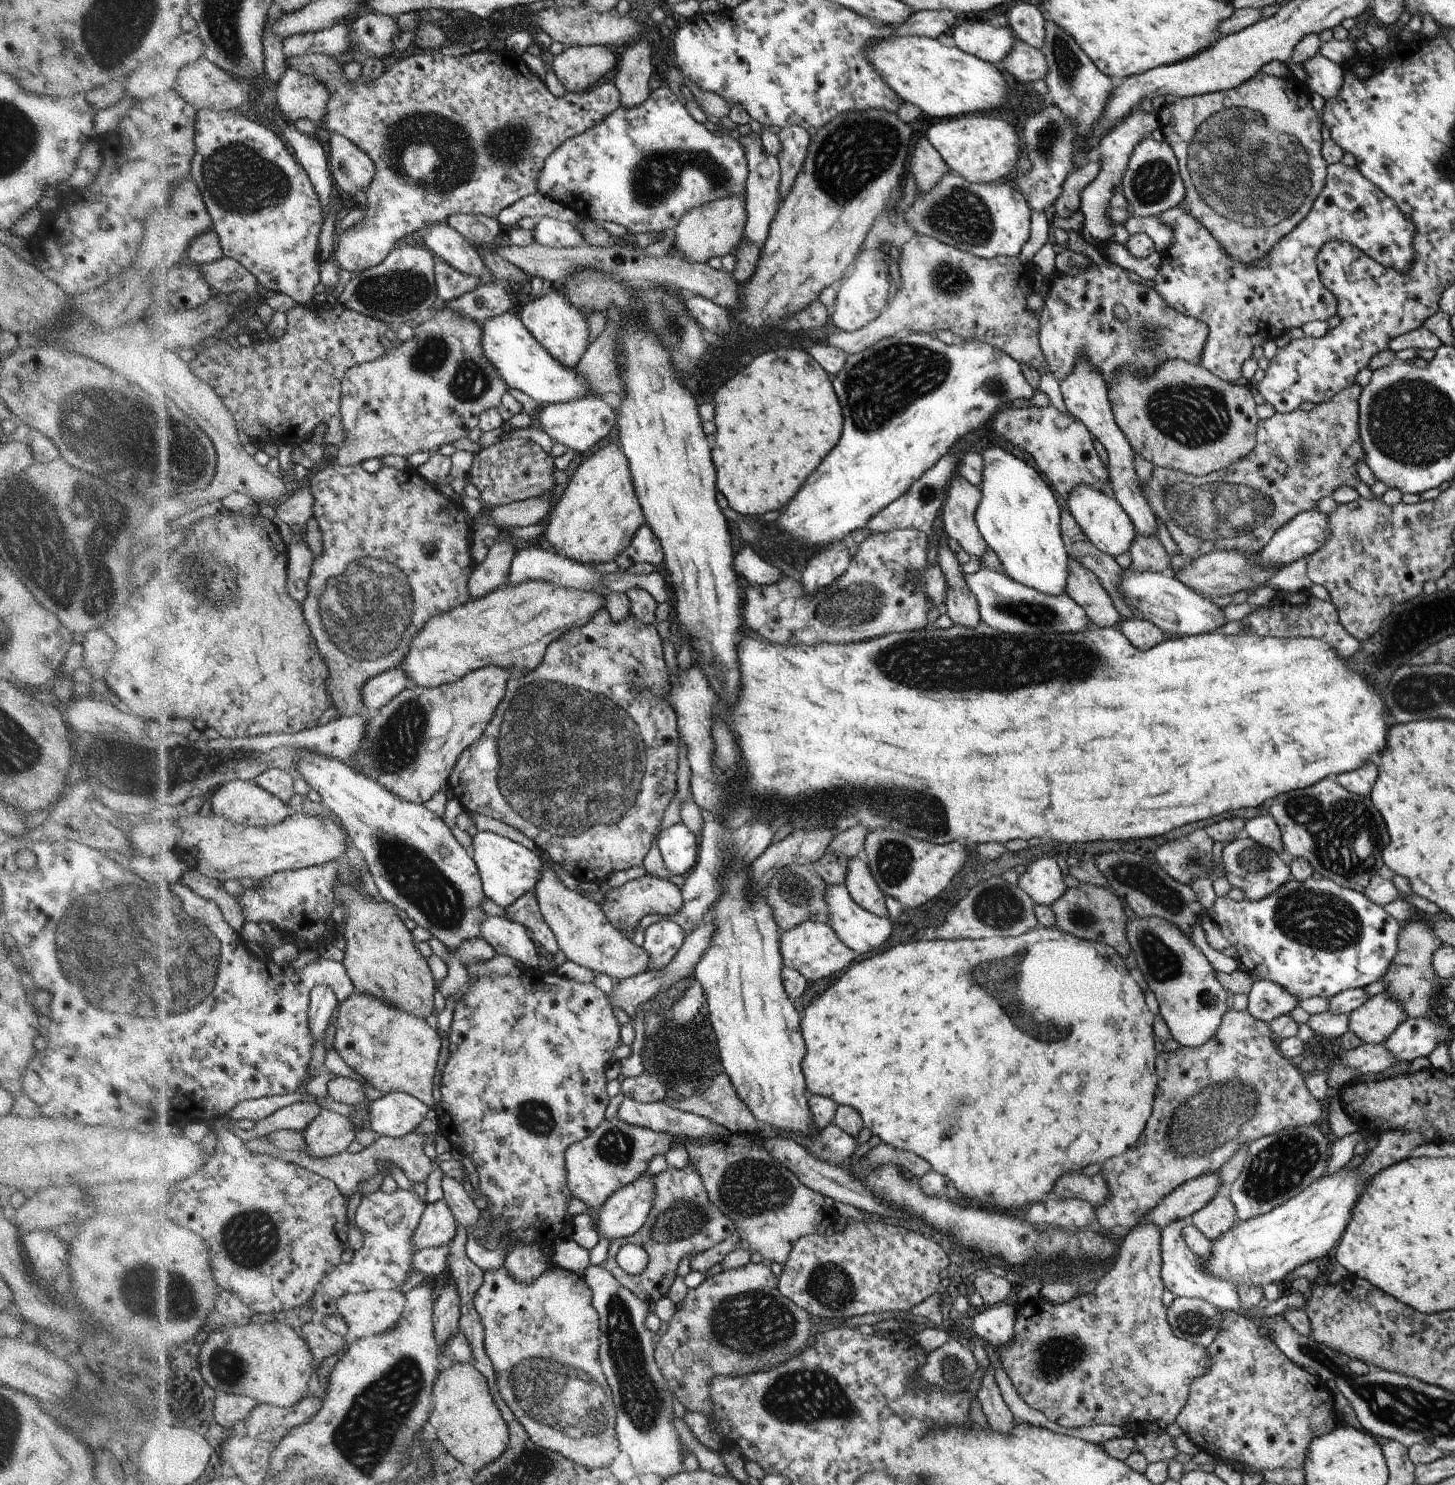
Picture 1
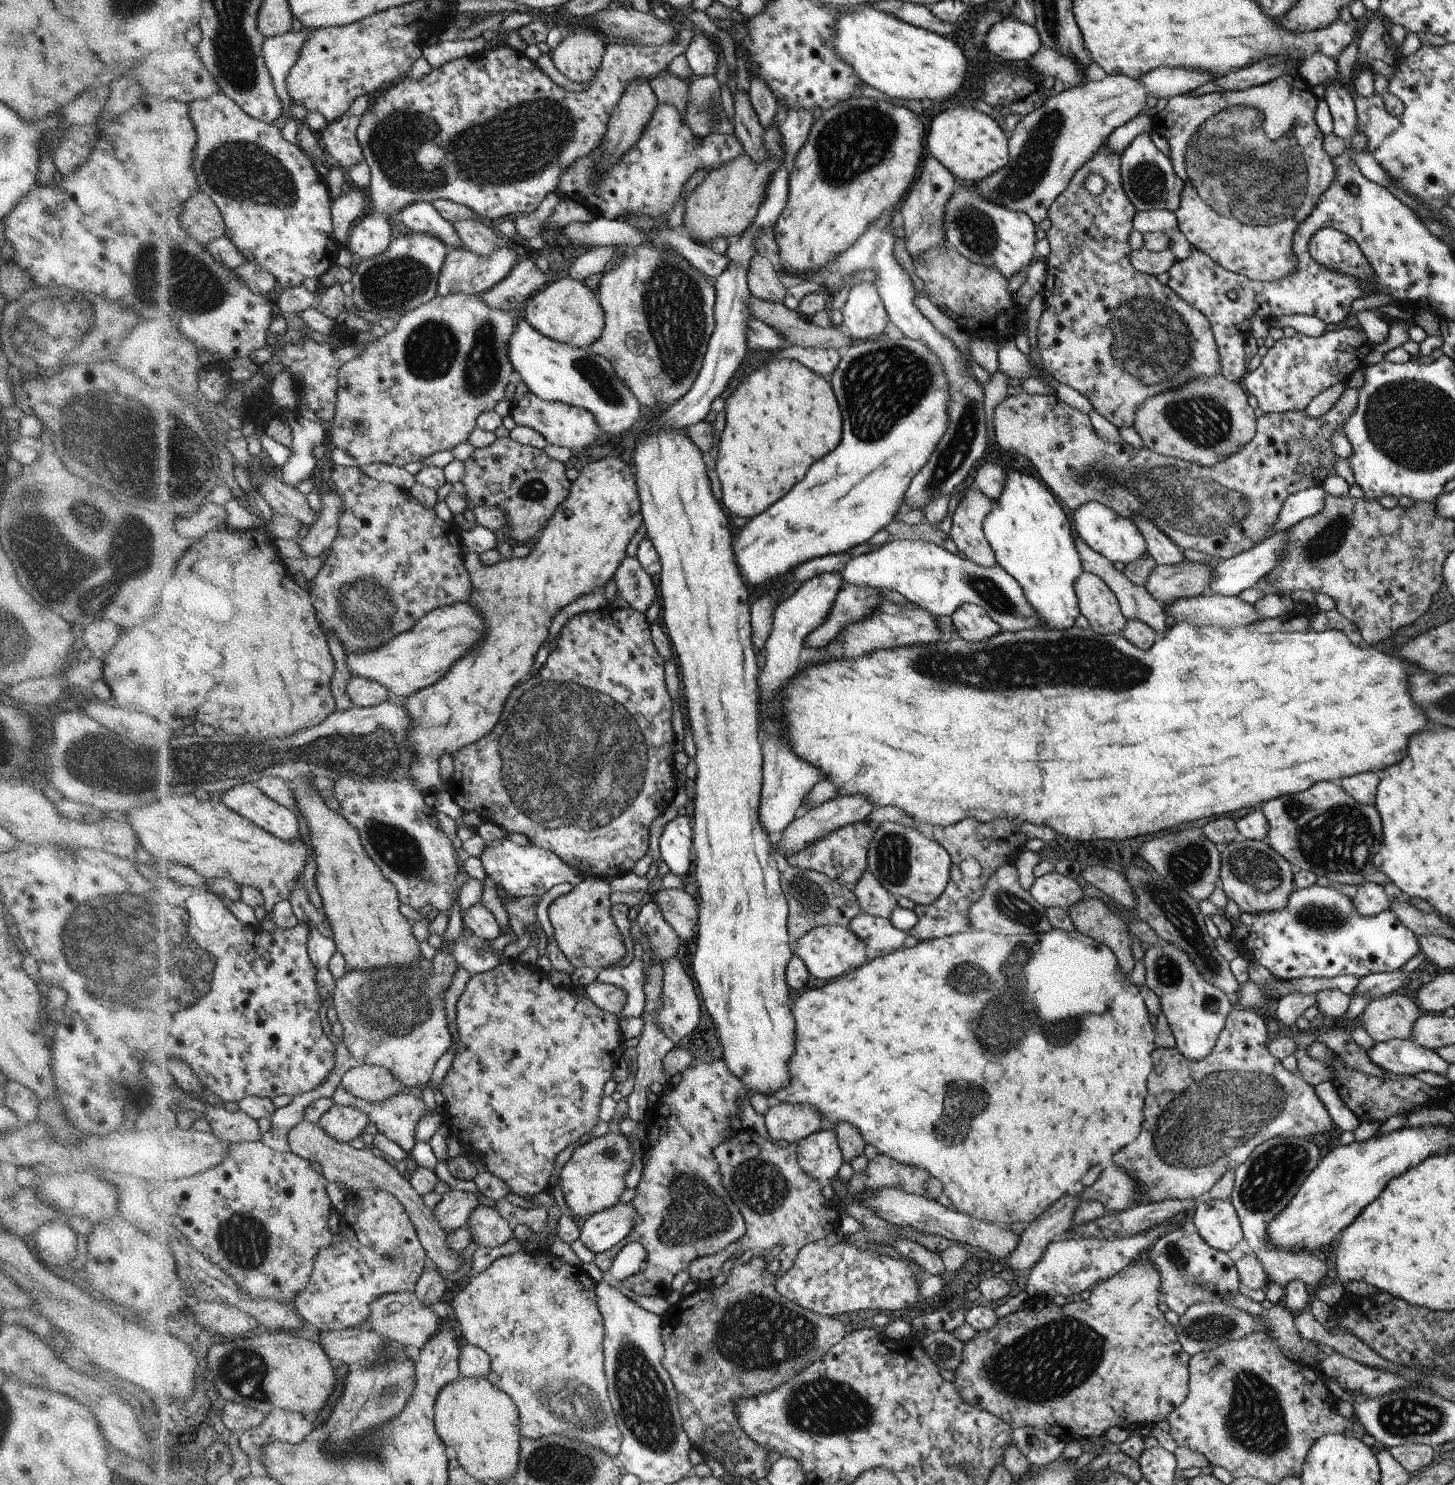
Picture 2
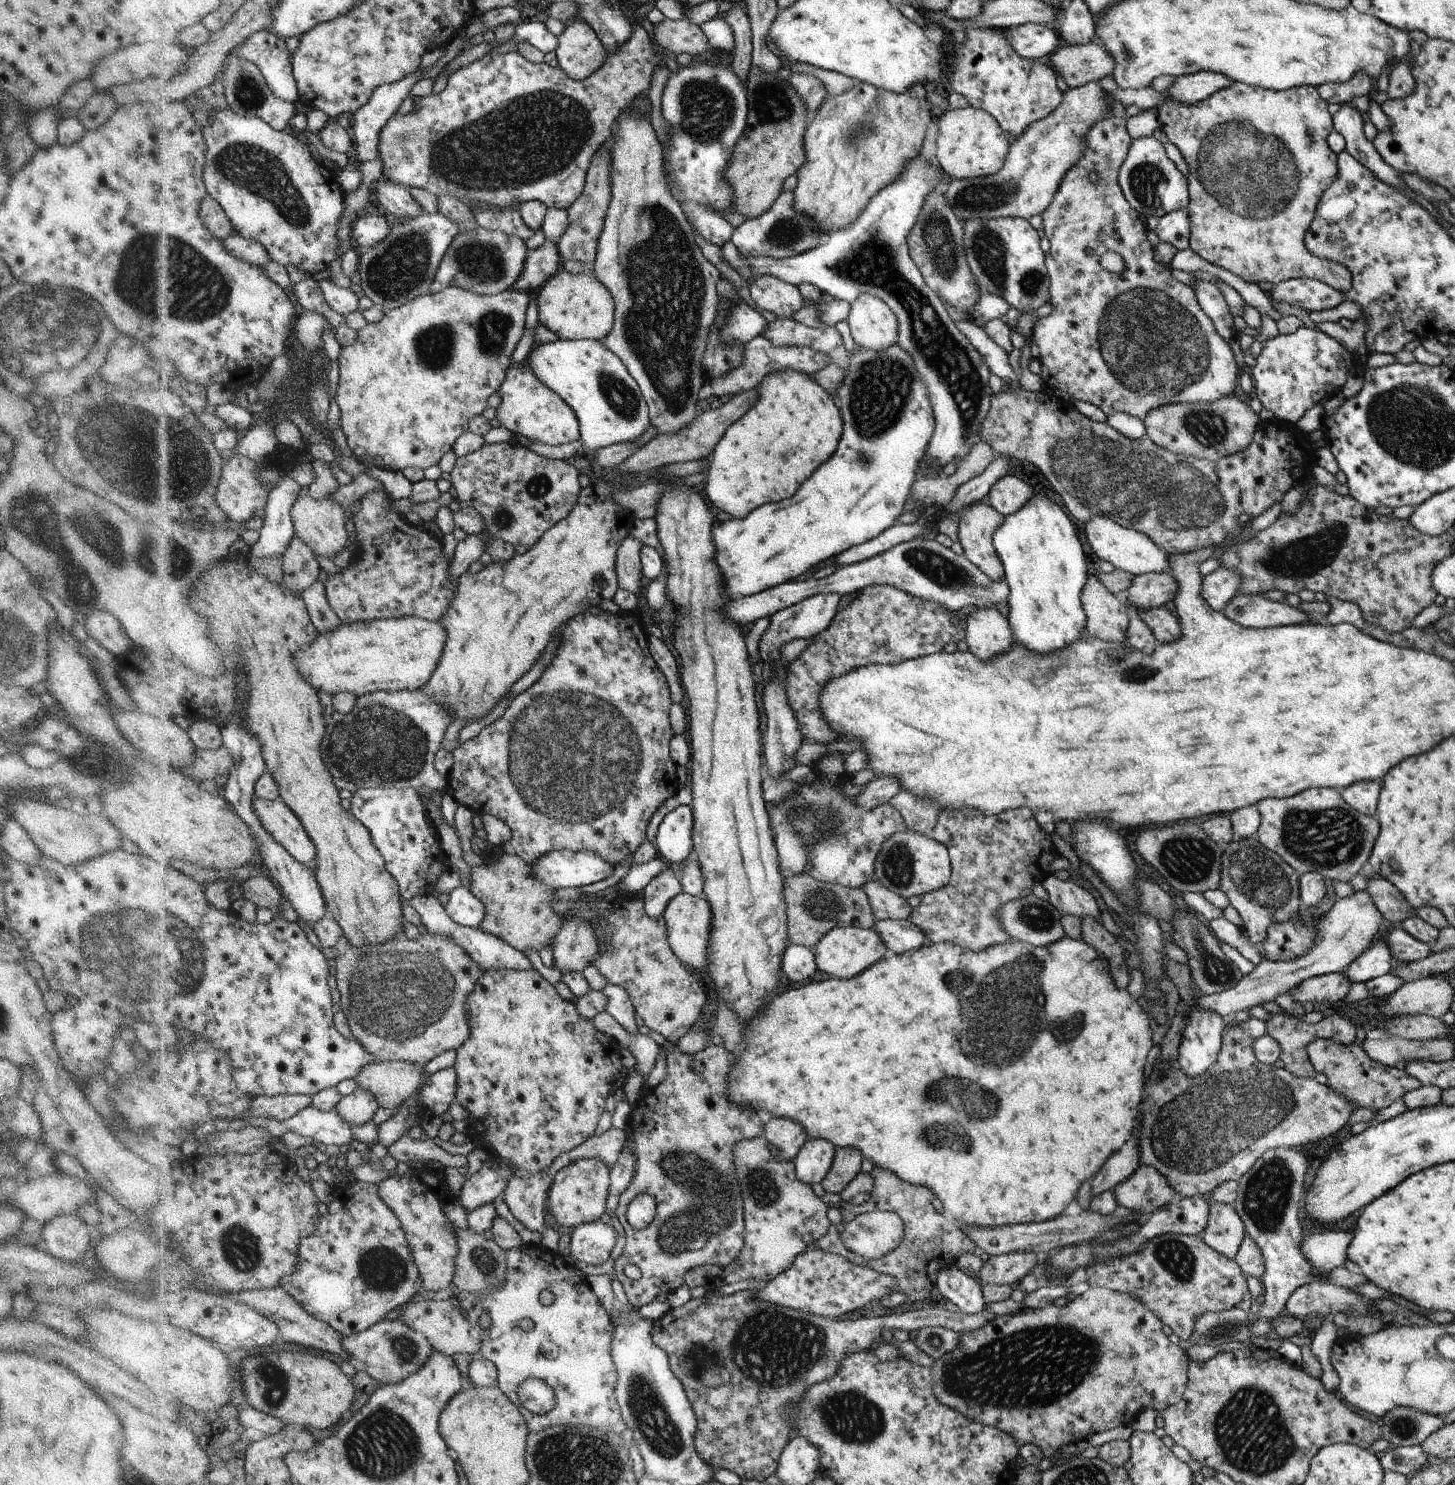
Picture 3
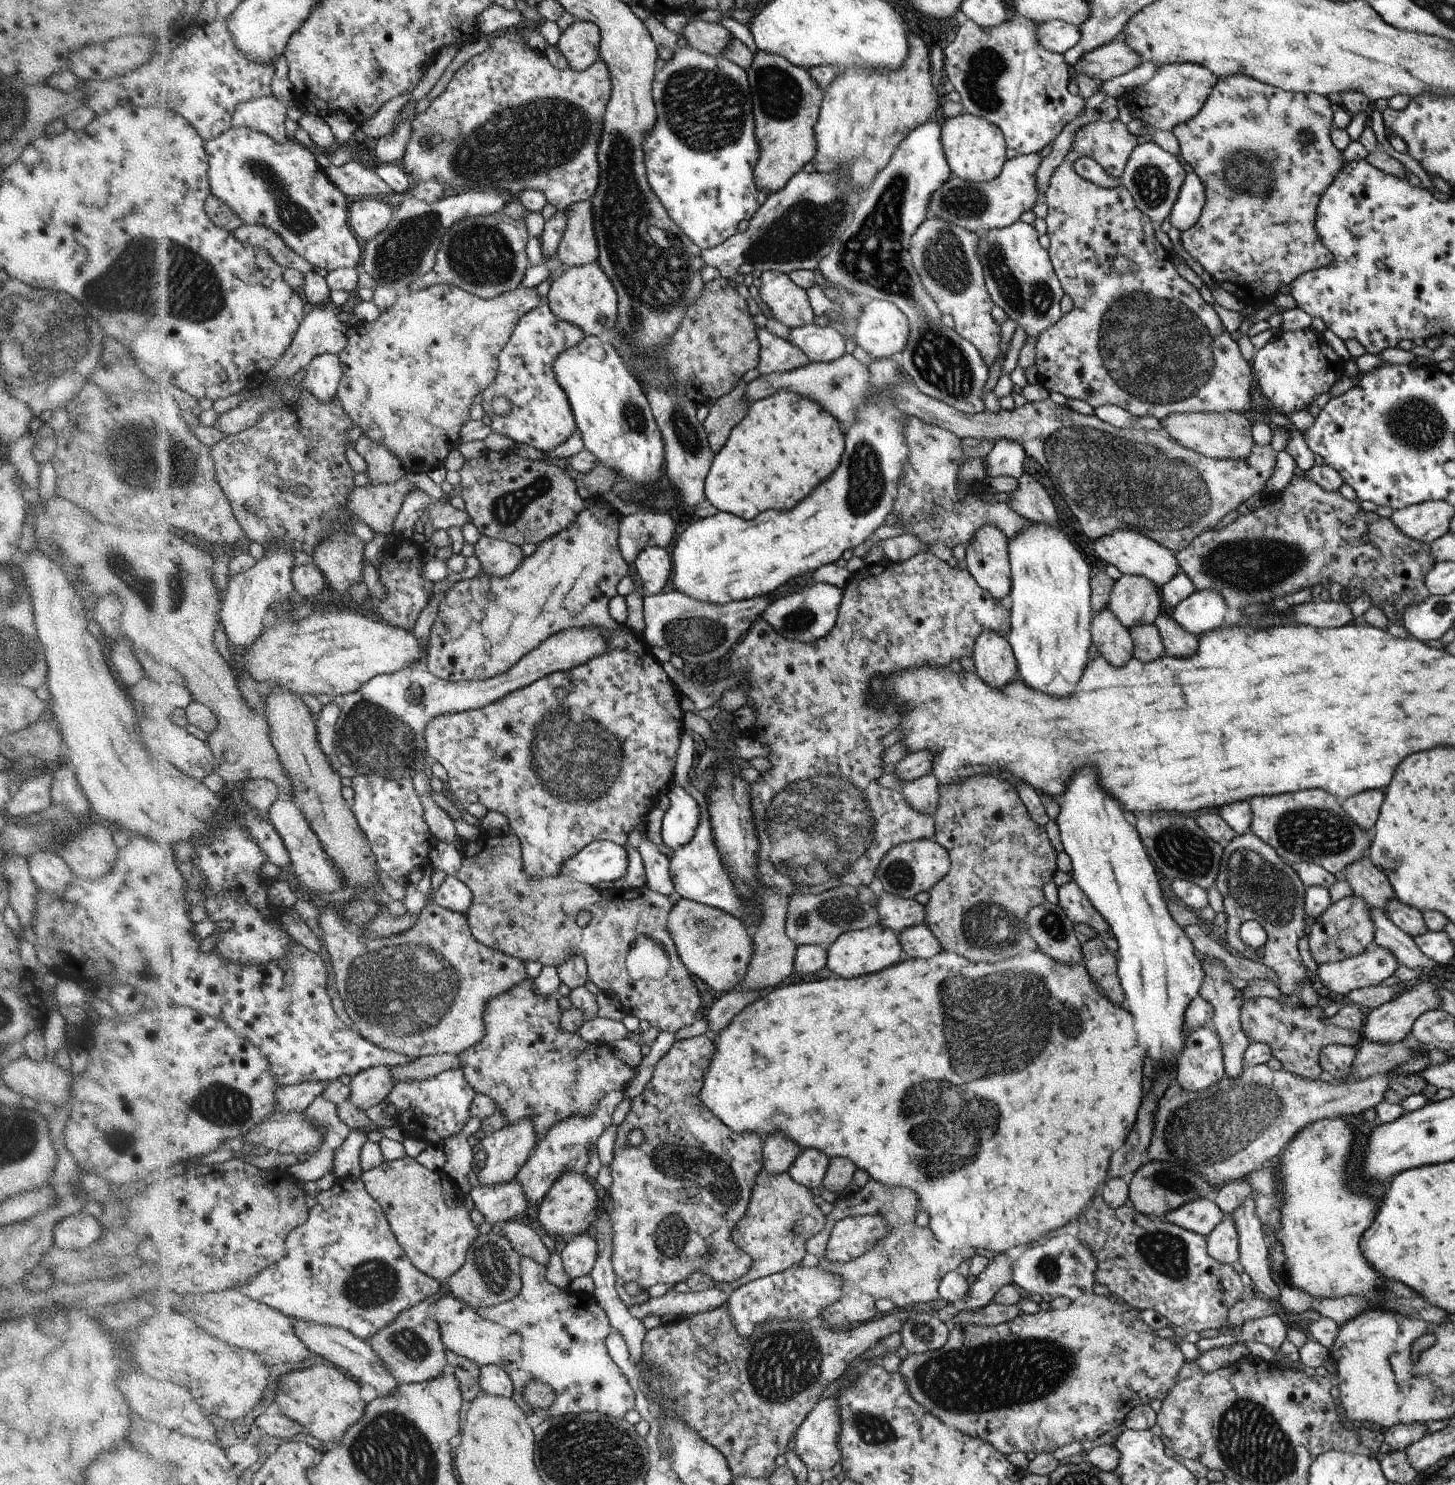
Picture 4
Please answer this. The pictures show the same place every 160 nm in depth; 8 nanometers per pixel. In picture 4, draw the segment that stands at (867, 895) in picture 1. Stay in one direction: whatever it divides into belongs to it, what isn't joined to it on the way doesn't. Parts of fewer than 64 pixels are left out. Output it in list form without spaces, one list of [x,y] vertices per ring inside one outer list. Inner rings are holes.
[[[882,891],[877,898],[877,911],[880,924],[897,934],[925,922],[924,905],[915,899],[902,898],[886,891]]]

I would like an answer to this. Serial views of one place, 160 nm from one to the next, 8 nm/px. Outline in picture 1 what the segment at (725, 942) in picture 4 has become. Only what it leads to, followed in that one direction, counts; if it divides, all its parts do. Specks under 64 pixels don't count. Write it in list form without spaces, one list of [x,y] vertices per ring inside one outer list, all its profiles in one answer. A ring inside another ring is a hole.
[[[650,873],[643,874],[641,877],[629,880],[601,894],[601,900],[598,902],[599,908],[606,915],[609,923],[622,934],[636,927],[641,918],[645,916],[654,914],[660,918],[666,918],[666,916],[673,915],[681,909],[683,903],[683,892],[679,881],[664,879]]]

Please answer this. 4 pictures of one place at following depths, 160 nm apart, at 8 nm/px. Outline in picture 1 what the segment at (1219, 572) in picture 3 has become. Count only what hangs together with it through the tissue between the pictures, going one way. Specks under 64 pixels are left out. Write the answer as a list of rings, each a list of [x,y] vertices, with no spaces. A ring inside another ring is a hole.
[[[1316,508],[1301,512],[1278,530],[1271,542],[1259,552],[1261,565],[1280,565],[1298,561],[1315,553],[1329,539],[1329,516]]]

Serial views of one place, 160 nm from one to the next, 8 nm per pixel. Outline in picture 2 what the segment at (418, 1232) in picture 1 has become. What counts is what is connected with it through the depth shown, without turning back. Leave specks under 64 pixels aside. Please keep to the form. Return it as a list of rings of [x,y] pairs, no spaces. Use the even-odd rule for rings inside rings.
[[[448,1190],[432,1209],[434,1218],[450,1234],[467,1226],[469,1216],[478,1205],[480,1204],[474,1194],[468,1191]]]

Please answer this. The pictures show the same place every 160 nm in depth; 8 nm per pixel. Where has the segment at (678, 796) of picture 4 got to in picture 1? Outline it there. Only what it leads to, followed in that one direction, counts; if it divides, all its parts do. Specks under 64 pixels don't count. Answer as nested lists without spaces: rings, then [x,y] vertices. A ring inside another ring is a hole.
[[[678,823],[661,832],[658,848],[666,868],[675,876],[690,872],[698,858],[699,845],[694,835],[684,823]]]

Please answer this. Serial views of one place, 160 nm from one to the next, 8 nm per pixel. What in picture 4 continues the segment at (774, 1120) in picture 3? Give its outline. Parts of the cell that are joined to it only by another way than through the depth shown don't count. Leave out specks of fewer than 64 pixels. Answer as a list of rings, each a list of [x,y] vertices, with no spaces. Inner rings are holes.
[[[770,1133],[765,1141],[764,1168],[773,1175],[789,1170],[802,1152],[798,1143],[782,1133]]]

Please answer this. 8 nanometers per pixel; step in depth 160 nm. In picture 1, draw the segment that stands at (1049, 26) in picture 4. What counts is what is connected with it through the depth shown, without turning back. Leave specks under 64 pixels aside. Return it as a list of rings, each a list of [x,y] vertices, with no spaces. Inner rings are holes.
[[[964,21],[954,26],[950,34],[962,52],[995,64],[1000,64],[1017,41],[1009,26],[995,28],[986,21]]]

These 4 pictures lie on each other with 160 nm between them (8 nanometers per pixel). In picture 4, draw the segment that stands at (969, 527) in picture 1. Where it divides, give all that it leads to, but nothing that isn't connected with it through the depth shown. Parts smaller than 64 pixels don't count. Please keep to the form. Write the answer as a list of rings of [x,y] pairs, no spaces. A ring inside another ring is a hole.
[[[997,525],[981,526],[965,548],[963,563],[974,580],[1000,602],[1007,602],[1012,590],[1008,540]]]

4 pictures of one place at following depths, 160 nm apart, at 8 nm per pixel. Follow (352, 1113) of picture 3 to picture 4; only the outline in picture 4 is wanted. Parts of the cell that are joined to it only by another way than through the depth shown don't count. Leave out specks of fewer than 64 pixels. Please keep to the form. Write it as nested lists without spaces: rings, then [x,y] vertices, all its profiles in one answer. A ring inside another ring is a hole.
[[[374,1067],[352,1078],[350,1084],[352,1092],[349,1099],[366,1112],[386,1102],[396,1086],[391,1068]]]

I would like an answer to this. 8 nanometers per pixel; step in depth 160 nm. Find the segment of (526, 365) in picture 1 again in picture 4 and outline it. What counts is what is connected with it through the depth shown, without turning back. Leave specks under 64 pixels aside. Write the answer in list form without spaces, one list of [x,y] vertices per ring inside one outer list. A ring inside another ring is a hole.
[[[588,335],[581,340],[576,346],[569,348],[567,351],[561,352],[557,356],[556,362],[553,364],[554,376],[557,377],[557,381],[563,389],[565,389],[566,396],[569,397],[569,403],[572,405],[573,415],[576,417],[577,430],[580,430],[581,437],[586,449],[588,449],[599,462],[607,467],[613,468],[619,474],[619,478],[622,481],[632,481],[640,482],[645,486],[645,484],[654,484],[666,481],[666,474],[662,468],[662,462],[665,459],[665,441],[661,435],[660,426],[657,424],[656,418],[653,416],[652,406],[649,404],[649,399],[644,393],[644,389],[641,387],[640,381],[631,372],[625,364],[620,353],[612,344],[608,342],[604,343],[597,336]]]

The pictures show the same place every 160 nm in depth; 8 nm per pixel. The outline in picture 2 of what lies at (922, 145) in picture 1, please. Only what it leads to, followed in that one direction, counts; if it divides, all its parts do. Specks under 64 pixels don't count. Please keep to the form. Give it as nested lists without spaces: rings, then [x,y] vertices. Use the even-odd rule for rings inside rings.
[[[928,155],[914,186],[903,197],[898,218],[904,223],[906,250],[910,256],[921,255],[929,248],[946,245],[945,240],[945,206],[950,195],[958,189],[959,180],[935,156]]]

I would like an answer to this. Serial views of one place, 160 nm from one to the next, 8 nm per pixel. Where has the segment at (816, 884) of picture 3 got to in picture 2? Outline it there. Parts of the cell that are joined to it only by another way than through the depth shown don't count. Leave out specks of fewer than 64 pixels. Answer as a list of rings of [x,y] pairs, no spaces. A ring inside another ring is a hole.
[[[787,865],[782,871],[782,892],[789,905],[788,931],[791,941],[798,940],[808,931],[826,925],[840,925],[847,928],[850,920],[862,912],[856,893],[818,871]]]

